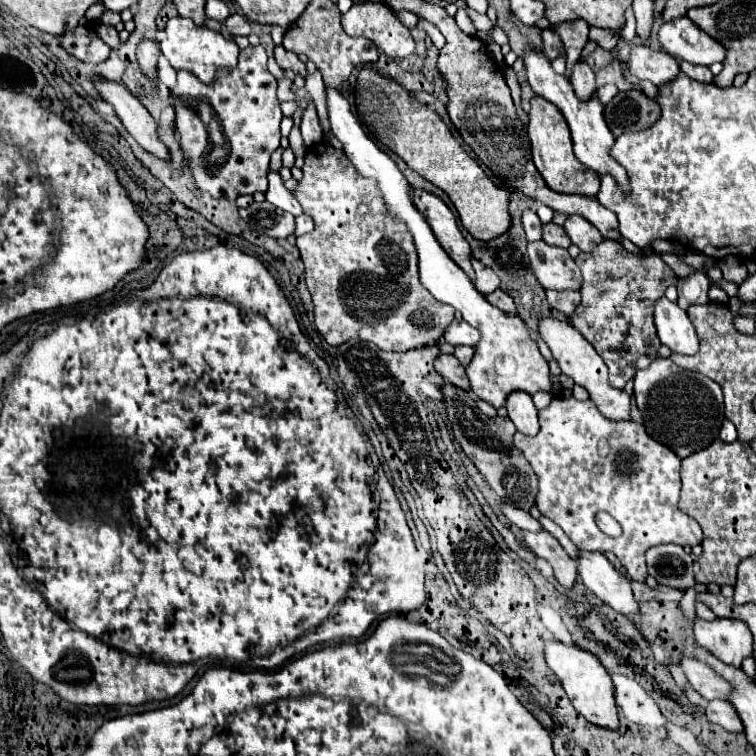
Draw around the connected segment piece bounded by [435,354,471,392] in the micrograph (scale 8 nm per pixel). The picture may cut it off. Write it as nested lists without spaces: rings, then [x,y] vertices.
[[[441,354],[437,360],[435,360],[435,370],[447,378],[451,384],[455,384],[457,388],[463,388],[463,390],[471,390],[469,386],[469,380],[467,380],[467,374],[465,374],[465,368],[459,364],[459,360],[455,356],[447,356],[447,354]]]

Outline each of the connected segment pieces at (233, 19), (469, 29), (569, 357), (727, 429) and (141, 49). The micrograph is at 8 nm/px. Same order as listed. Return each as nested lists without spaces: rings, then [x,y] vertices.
[[[231,14],[231,16],[225,20],[225,26],[227,26],[227,30],[229,30],[231,34],[245,34],[245,36],[249,36],[249,34],[253,32],[249,20],[247,20],[245,16],[241,16],[241,14]]]
[[[459,8],[459,12],[455,14],[455,22],[457,22],[457,26],[459,26],[465,34],[475,34],[475,32],[477,32],[477,30],[473,28],[473,24],[471,24],[467,12],[465,12],[463,8]]]
[[[541,318],[539,320],[539,336],[547,342],[547,346],[553,352],[553,358],[559,362],[559,368],[563,374],[571,376],[575,384],[583,386],[591,400],[597,404],[603,416],[621,420],[621,418],[631,418],[631,406],[629,406],[629,394],[625,390],[613,390],[607,382],[607,366],[601,360],[601,356],[595,352],[595,348],[567,322],[567,320],[557,320],[557,318]]]
[[[725,420],[725,422],[723,422],[723,426],[721,426],[721,432],[719,432],[719,438],[721,438],[723,442],[735,442],[735,440],[737,440],[735,424],[733,424],[733,422],[729,422],[729,420]]]
[[[143,38],[137,46],[137,62],[143,72],[157,72],[157,58],[161,56],[159,42]]]

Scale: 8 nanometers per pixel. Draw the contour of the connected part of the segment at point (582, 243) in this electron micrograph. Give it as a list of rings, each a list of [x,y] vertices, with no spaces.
[[[569,216],[563,228],[571,242],[579,246],[581,252],[591,252],[597,246],[597,242],[603,240],[599,230],[595,230],[583,216]]]

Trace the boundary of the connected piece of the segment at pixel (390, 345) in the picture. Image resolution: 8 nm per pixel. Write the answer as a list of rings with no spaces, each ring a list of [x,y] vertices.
[[[317,144],[307,150],[303,180],[293,190],[293,196],[315,222],[313,232],[297,238],[297,248],[305,264],[305,282],[313,298],[315,326],[333,346],[343,344],[349,338],[369,340],[383,344],[379,348],[391,352],[407,352],[417,346],[441,340],[445,328],[453,322],[453,308],[437,302],[419,282],[417,276],[417,252],[407,228],[399,222],[391,222],[385,216],[375,184],[359,178],[345,158],[343,150],[331,144]]]

